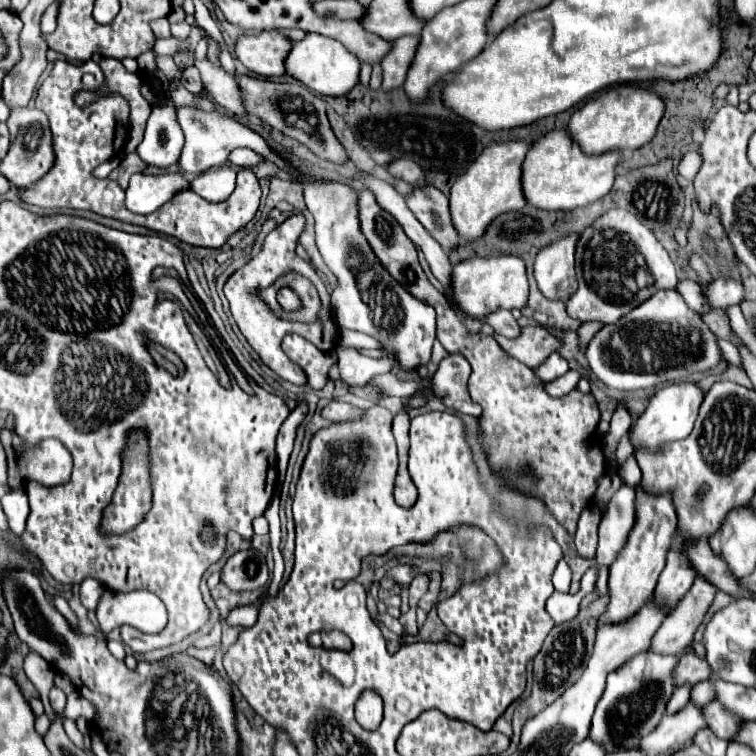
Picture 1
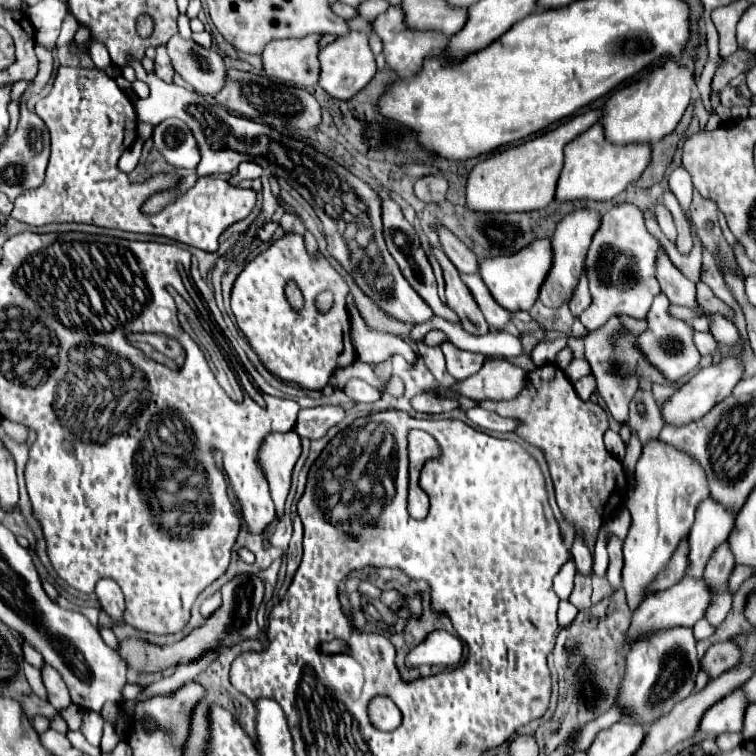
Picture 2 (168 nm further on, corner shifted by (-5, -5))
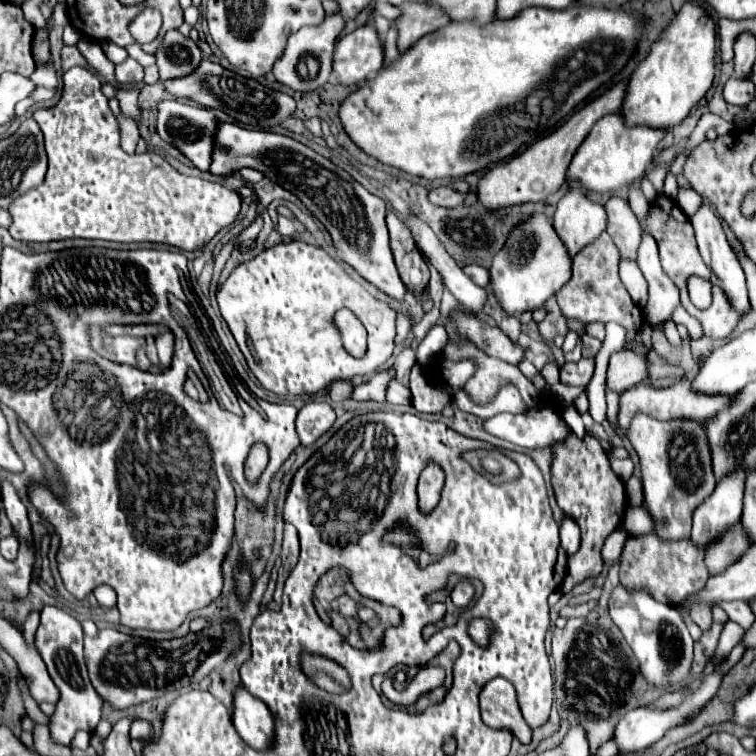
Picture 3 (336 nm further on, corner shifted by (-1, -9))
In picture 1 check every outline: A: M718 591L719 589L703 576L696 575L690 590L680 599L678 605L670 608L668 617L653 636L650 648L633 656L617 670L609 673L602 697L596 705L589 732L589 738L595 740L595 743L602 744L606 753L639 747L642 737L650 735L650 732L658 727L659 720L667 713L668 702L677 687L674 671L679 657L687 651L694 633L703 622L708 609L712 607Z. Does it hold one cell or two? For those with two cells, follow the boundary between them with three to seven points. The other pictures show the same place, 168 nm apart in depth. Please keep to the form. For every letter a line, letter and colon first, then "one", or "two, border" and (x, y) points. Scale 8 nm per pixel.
A: two, border (648, 649), (657, 651), (660, 654), (677, 654), (679, 656)

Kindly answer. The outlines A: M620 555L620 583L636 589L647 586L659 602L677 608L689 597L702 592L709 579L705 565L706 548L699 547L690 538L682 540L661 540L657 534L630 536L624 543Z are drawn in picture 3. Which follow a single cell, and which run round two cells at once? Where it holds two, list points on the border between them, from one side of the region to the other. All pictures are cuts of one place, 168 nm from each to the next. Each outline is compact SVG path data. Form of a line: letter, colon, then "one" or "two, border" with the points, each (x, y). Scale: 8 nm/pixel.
A: one

